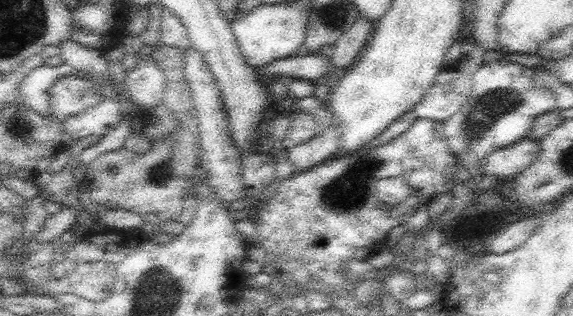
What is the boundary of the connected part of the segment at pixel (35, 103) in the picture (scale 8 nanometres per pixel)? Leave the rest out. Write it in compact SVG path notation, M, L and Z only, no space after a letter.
M62 65L62 67L38 67L36 71L30 71L24 81L22 81L22 101L38 111L40 115L48 117L52 115L50 111L50 89L54 87L54 83L58 83L62 77L72 77L76 75L76 69L70 65Z

